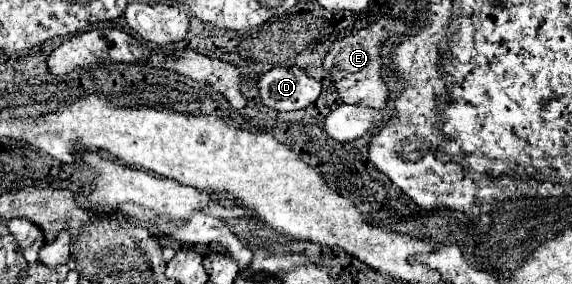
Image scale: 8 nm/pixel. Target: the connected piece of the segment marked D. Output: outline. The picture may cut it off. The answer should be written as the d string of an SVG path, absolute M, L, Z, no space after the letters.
M275 67L259 77L259 93L271 109L297 111L319 97L321 83L299 67Z

